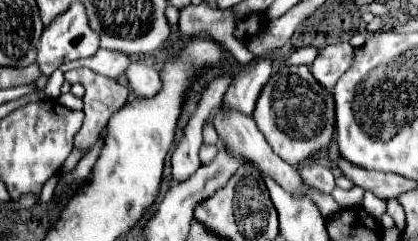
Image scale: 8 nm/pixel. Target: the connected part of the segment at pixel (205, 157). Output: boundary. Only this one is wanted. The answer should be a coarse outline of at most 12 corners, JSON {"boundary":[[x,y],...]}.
{"boundary":[[203,144],[199,152],[201,165],[208,165],[219,145]]}

